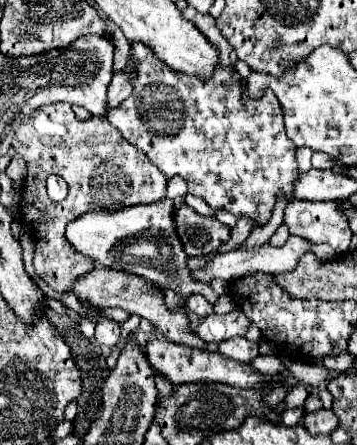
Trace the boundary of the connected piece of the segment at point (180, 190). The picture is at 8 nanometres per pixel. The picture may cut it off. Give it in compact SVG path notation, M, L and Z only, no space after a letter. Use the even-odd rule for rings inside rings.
M172 177L168 179L168 199L182 199L186 195L186 181L182 181L182 177Z

